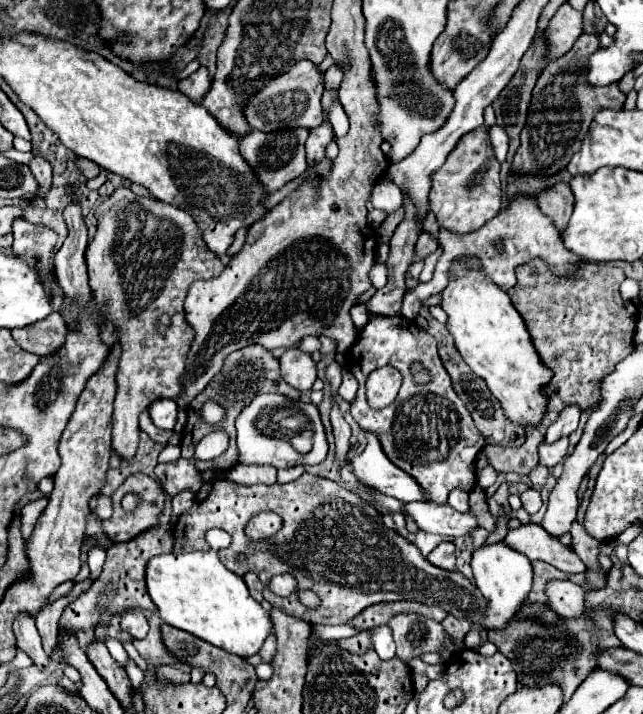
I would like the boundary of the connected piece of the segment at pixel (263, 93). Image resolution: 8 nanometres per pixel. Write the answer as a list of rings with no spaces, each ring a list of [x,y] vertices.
[[[297,62],[289,72],[273,78],[267,82],[243,108],[245,120],[251,130],[261,132],[275,132],[285,128],[317,128],[323,124],[323,108],[321,108],[321,94],[323,94],[323,74],[319,66],[313,62]]]

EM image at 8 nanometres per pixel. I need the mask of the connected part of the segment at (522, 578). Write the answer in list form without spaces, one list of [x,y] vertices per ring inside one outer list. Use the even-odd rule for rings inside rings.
[[[505,544],[483,546],[483,548],[473,552],[471,568],[473,568],[473,576],[475,576],[475,586],[487,598],[487,612],[483,614],[483,620],[479,622],[479,630],[503,630],[503,628],[507,628],[509,622],[523,608],[527,594],[531,592],[533,568],[531,568],[529,558],[511,550]]]

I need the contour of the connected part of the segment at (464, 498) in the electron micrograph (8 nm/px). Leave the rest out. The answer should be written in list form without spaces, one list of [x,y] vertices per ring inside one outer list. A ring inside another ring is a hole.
[[[453,490],[451,492],[451,498],[449,498],[449,504],[457,510],[457,512],[469,512],[469,496],[463,494],[463,490]]]

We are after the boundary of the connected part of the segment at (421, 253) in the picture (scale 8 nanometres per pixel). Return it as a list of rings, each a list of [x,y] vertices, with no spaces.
[[[423,232],[421,236],[419,236],[419,240],[417,240],[417,254],[415,254],[415,258],[413,258],[413,262],[419,262],[419,260],[425,260],[429,254],[433,254],[435,250],[437,250],[437,240],[435,238],[431,238],[431,234],[427,234],[427,232]]]

